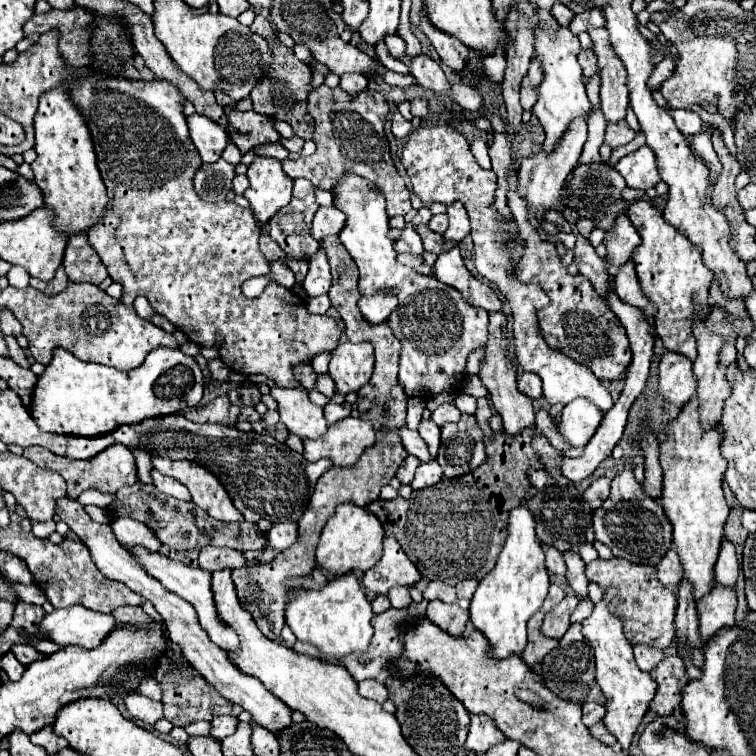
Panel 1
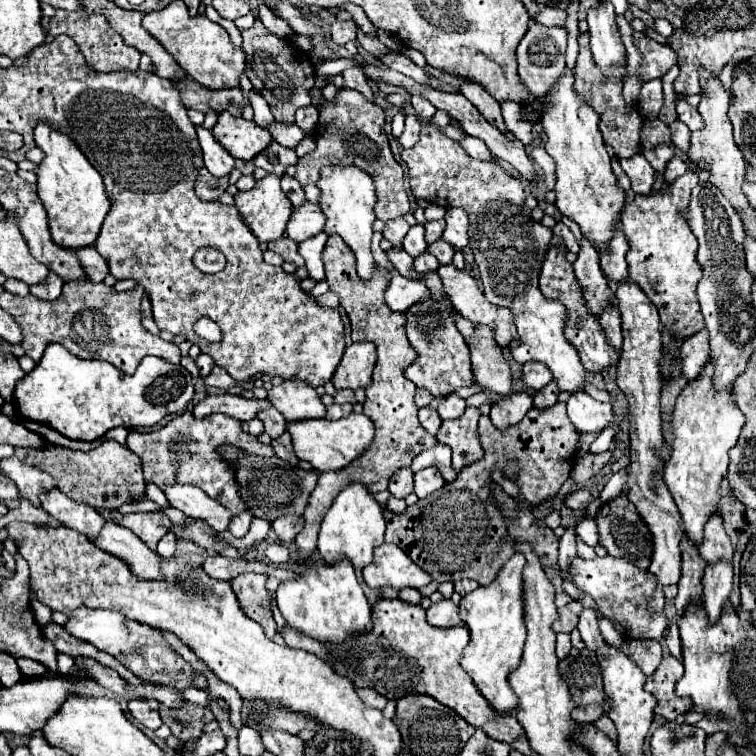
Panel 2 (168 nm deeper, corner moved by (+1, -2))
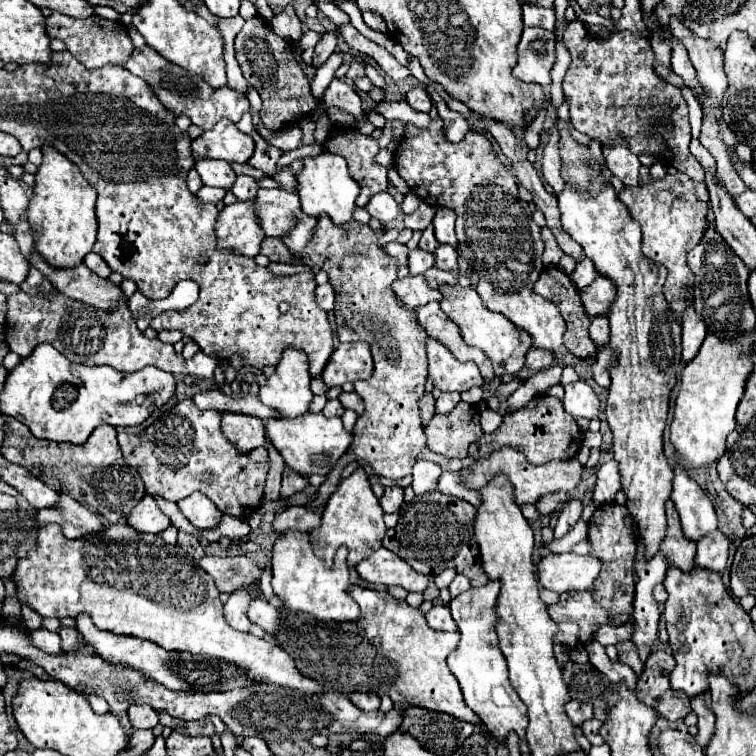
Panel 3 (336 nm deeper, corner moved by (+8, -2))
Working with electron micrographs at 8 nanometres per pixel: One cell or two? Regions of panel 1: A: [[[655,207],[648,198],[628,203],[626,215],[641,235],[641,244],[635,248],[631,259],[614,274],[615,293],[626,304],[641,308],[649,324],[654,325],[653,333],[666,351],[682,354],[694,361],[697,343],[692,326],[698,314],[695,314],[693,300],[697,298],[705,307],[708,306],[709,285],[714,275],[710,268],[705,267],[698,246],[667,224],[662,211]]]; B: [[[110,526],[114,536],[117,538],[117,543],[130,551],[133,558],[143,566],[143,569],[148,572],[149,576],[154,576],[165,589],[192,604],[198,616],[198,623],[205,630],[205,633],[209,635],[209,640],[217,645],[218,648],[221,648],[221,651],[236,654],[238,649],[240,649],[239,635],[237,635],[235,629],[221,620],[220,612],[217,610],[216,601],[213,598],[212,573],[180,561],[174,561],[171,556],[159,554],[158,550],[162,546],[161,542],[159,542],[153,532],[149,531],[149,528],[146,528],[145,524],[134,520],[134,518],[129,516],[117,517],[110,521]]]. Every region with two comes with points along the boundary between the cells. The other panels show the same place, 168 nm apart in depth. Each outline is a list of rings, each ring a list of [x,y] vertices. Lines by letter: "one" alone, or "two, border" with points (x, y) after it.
A: two, border (632, 258), (639, 287), (642, 293), (655, 306), (654, 324)
B: two, border (130, 551), (134, 547), (139, 546), (144, 547), (148, 551), (157, 552)

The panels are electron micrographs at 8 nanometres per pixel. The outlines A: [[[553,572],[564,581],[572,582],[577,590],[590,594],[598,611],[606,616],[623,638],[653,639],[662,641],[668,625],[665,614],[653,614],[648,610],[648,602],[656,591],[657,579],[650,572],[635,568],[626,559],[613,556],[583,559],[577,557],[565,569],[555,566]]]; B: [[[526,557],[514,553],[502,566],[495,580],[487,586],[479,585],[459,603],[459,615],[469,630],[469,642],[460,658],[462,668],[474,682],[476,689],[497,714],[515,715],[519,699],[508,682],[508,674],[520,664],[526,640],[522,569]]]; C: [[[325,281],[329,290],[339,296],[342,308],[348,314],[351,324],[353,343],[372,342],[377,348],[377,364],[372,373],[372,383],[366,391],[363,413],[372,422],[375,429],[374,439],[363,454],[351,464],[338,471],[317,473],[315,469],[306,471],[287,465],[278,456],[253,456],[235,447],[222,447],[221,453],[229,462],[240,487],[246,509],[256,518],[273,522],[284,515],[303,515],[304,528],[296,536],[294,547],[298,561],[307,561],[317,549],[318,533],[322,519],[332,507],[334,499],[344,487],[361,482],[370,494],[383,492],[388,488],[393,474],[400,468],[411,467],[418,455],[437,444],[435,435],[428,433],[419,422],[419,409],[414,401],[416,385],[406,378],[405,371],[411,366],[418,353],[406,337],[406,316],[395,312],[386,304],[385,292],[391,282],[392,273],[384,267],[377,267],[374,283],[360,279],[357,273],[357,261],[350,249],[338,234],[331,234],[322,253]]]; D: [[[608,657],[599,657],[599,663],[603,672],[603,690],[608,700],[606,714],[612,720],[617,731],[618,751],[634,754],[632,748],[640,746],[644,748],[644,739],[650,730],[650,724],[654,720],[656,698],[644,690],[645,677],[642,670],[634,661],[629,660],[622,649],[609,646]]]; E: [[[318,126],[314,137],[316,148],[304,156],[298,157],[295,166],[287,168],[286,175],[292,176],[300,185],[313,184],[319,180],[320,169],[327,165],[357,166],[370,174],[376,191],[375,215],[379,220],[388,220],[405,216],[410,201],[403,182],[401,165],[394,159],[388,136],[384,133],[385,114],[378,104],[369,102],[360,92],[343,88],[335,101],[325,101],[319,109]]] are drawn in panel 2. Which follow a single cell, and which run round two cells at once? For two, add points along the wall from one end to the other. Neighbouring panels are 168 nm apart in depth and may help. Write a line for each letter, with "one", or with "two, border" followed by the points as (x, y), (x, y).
A: one
B: one
C: two, border (319, 473), (316, 485), (302, 512), (303, 514)
D: one
E: one

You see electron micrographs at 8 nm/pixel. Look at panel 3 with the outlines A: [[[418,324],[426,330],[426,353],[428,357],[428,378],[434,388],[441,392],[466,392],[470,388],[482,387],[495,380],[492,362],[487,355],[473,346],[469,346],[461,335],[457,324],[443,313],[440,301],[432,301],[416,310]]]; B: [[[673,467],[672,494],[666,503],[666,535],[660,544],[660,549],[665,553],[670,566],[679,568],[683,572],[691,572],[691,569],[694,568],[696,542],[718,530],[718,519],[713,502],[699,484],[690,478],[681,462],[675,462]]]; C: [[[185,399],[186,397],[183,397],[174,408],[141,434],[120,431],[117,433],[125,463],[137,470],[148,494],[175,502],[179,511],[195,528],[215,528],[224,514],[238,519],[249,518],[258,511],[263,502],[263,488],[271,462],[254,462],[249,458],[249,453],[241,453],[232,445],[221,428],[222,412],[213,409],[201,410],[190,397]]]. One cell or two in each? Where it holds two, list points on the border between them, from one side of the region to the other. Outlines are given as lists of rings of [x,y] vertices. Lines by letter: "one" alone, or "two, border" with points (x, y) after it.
A: two, border (427, 334), (442, 342), (460, 360), (472, 361), (478, 367), (485, 383)
B: two, border (670, 498), (677, 510), (683, 535), (695, 543)
C: two, border (175, 502), (198, 490), (204, 493), (223, 514)

